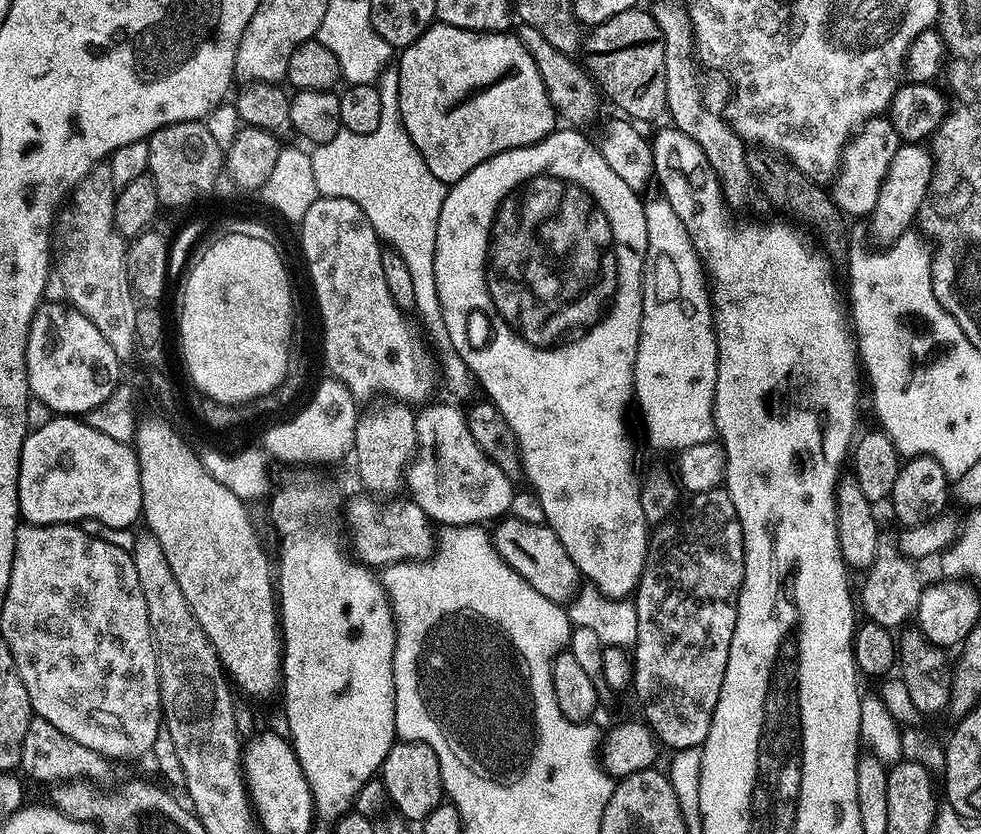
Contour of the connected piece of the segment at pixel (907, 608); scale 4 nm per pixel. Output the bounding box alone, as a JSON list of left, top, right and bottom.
[858,538,922,630]

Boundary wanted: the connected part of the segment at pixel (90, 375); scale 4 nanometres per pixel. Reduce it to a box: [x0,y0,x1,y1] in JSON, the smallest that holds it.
[26,302,122,414]

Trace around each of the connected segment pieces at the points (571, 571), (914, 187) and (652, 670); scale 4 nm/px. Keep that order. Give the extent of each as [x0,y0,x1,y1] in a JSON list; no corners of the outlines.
[[492,516,582,604],[870,142,931,245],[632,487,744,750]]

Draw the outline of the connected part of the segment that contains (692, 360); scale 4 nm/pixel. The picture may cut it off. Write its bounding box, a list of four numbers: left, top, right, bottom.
[634,198,717,453]

